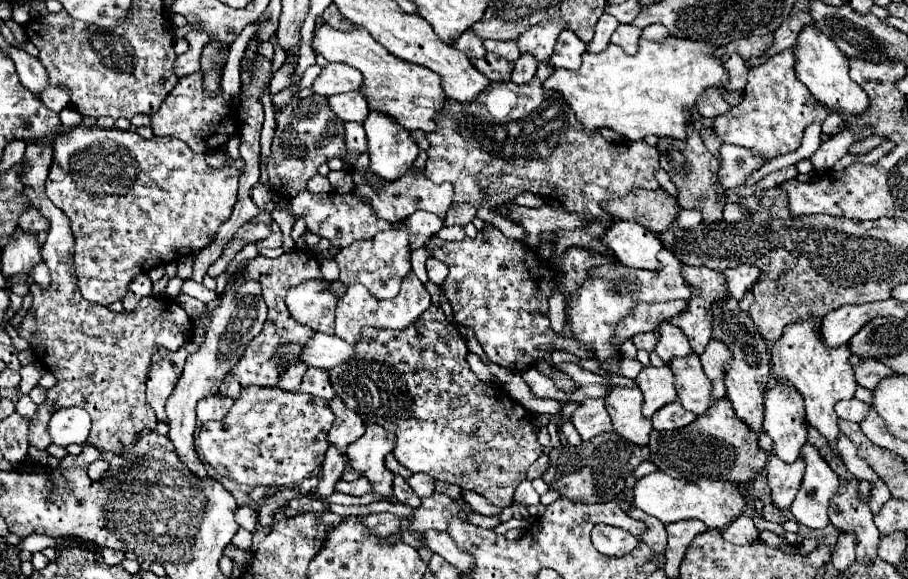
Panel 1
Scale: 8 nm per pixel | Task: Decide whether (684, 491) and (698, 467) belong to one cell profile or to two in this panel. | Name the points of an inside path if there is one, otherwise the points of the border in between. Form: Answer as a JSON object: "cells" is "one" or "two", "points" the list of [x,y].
{"cells":"two","points":[[660,470],[674,478],[686,479],[695,483],[699,479],[708,479],[747,486]]}

